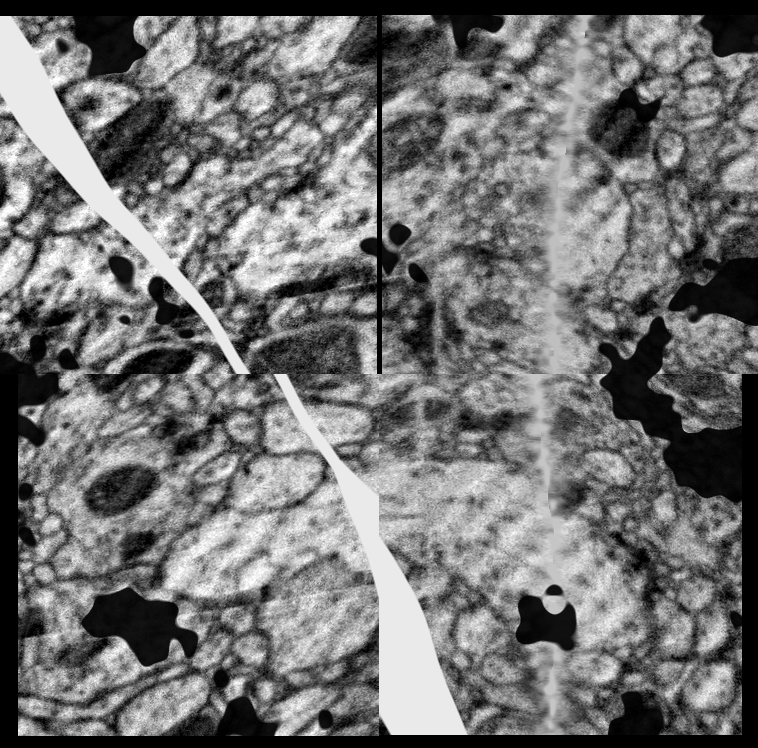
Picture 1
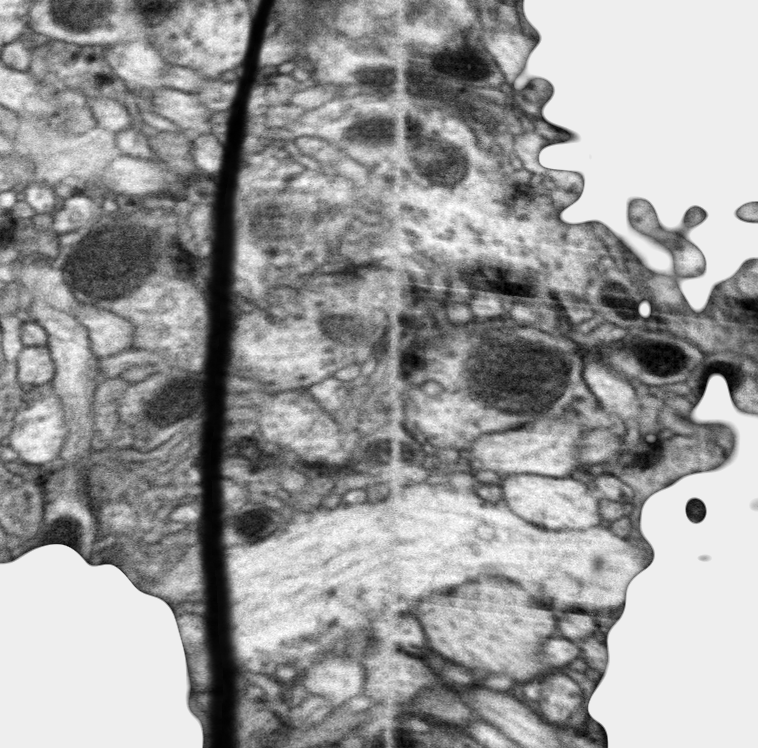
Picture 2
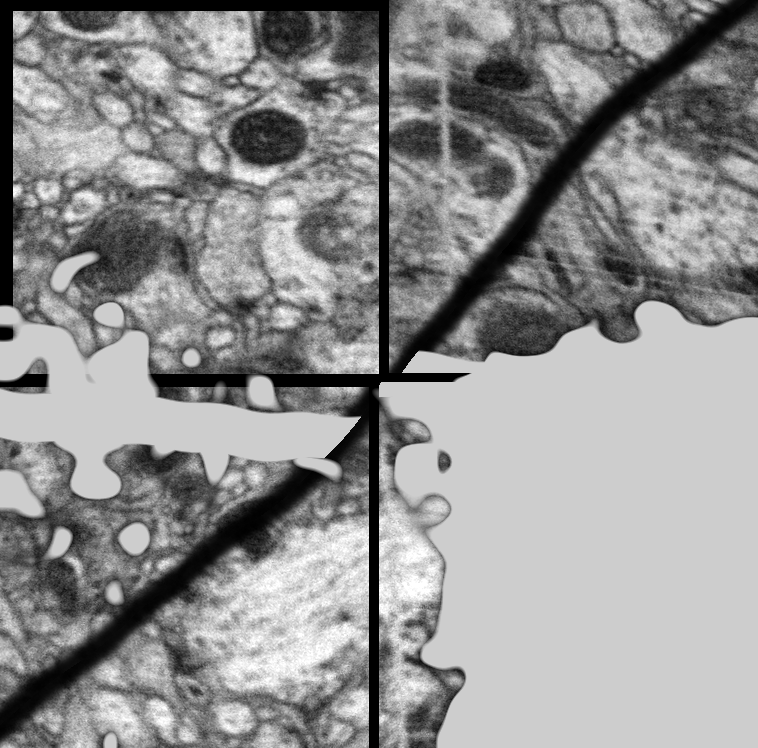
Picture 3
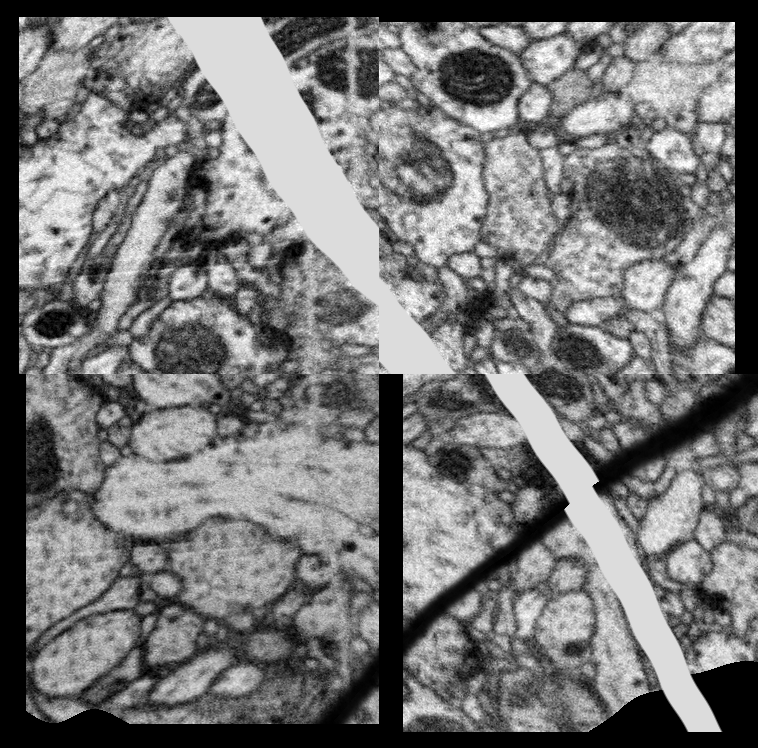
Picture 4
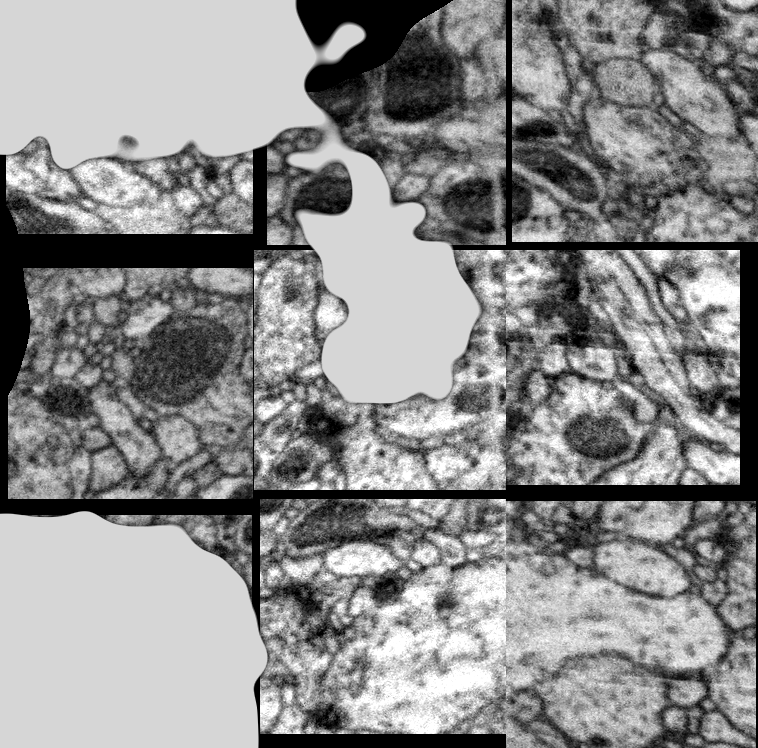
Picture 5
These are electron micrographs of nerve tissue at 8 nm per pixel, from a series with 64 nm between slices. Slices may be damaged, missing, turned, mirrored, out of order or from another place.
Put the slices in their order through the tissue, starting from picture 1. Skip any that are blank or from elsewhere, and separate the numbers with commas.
1, 2, 3, 4, 5

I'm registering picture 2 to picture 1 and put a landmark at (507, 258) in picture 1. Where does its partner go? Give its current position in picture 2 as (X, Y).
(321, 273)

